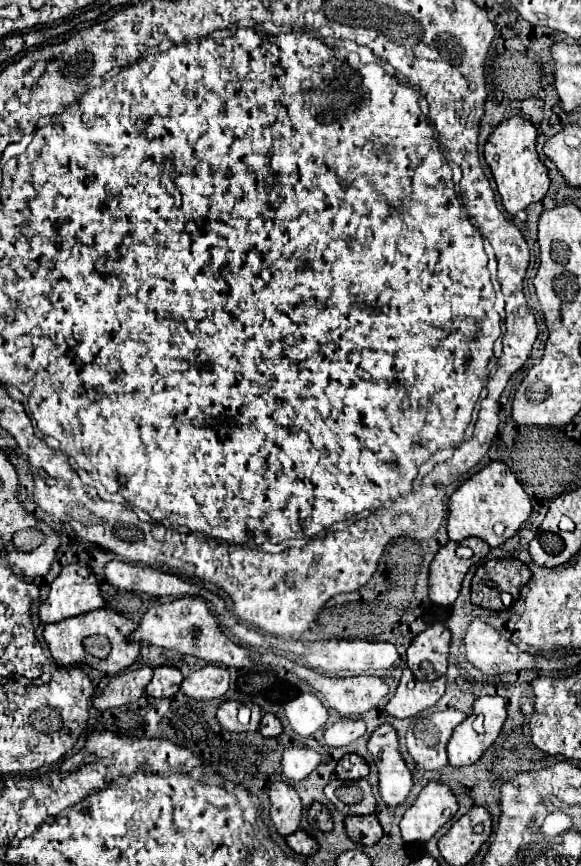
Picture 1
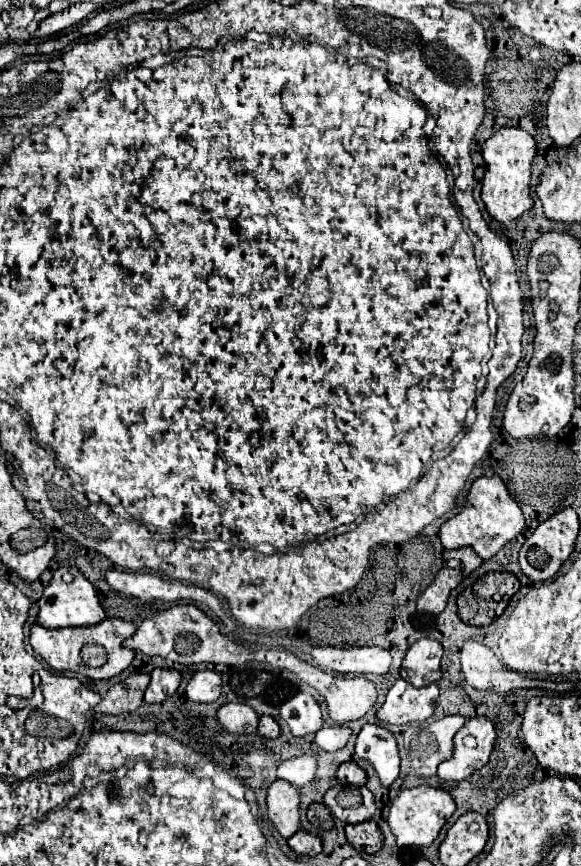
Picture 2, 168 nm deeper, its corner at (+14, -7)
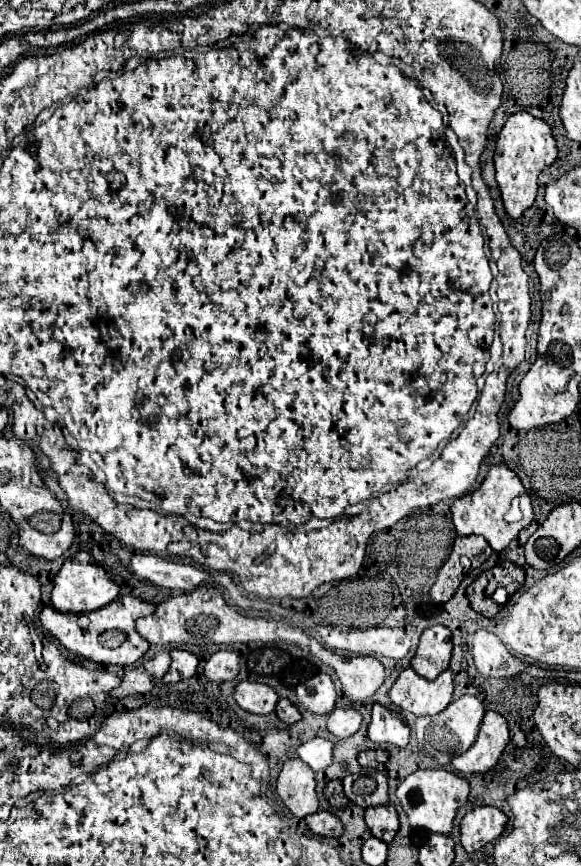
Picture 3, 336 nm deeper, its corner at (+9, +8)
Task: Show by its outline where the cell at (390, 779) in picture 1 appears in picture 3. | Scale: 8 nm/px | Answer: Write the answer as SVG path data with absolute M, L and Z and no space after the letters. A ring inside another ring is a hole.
M375 703L369 723L369 739L375 743L393 743L397 747L405 747L409 743L409 727L393 711Z

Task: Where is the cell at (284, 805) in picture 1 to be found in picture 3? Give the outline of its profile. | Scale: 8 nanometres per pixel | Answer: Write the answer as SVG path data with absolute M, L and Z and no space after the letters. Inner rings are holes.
M289 759L283 765L277 779L277 793L297 817L307 817L319 811L315 773L299 759Z

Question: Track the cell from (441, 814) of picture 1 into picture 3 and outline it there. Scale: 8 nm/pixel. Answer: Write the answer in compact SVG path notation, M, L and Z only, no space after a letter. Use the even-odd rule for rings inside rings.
M419 769L399 783L397 797L409 817L411 827L423 827L433 833L449 835L459 807L467 803L469 781L445 769Z

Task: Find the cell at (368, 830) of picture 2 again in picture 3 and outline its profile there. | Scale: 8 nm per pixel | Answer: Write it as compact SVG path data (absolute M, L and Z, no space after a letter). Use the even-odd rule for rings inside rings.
M393 805L365 809L365 821L367 821L371 833L377 839L383 839L385 843L391 843L399 831L399 817L397 817L397 811Z

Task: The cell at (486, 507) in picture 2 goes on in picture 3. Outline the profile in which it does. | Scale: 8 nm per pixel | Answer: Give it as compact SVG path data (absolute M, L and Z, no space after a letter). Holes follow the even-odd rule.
M493 465L479 489L453 501L451 513L453 513L455 531L459 535L483 535L485 541L491 545L491 549L497 553L503 551L519 535L519 531L525 529L533 521L531 499L525 487L521 485L521 479L507 465ZM515 499L518 499L519 508L512 505ZM507 523L515 523L515 525L507 525Z

